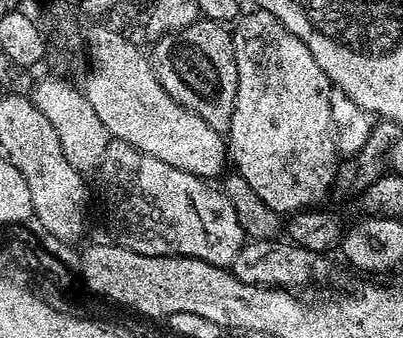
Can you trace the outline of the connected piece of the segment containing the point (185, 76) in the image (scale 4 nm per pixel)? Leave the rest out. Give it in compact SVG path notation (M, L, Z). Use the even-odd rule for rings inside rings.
M199 20L176 35L165 34L153 46L148 57L164 92L212 129L229 131L238 91L233 33L225 25Z

